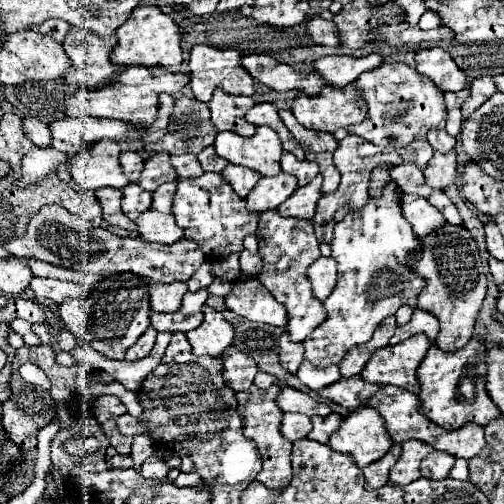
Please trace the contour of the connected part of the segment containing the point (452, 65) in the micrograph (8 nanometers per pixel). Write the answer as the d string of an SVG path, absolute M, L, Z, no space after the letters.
M424 48L416 52L416 70L428 76L440 90L458 92L466 86L466 74L442 48Z

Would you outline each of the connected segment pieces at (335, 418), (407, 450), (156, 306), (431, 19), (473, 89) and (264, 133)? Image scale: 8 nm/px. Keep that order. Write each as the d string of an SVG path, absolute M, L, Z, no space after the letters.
M328 414L326 418L322 416L312 416L312 424L314 424L314 430L308 434L310 440L320 440L320 442L328 442L330 434L336 430L336 426L340 426L342 422L342 416L340 414Z
M404 442L402 444L402 454L398 462L390 470L390 482L398 486L406 486L414 480L420 478L420 462L432 452L432 446L424 442Z
M148 282L150 288L150 308L154 312L174 312L180 308L182 296L188 292L184 282Z
M430 10L424 12L420 22L418 22L420 30L432 30L432 28L438 28L438 26L440 26L440 18L436 18L436 14L432 14Z
M480 76L472 80L470 84L470 96L462 104L462 118L466 120L476 108L480 108L492 94L496 92L496 86L492 86L492 76Z
M260 126L252 138L240 138L238 134L218 132L214 150L230 164L246 166L262 176L280 174L282 144L278 134L268 126Z

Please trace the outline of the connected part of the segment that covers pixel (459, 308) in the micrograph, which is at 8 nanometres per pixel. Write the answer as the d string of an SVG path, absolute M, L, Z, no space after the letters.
M452 224L444 226L440 234L430 234L428 238L422 238L422 242L422 258L410 258L412 270L424 274L424 280L428 280L424 294L420 294L418 298L418 308L434 314L440 322L440 332L434 344L444 352L456 352L464 348L468 340L474 336L474 322L486 296L486 274L480 260L480 252L470 232L466 228Z

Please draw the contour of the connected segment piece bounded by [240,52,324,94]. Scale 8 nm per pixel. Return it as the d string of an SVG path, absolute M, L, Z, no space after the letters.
M242 54L240 64L248 70L252 78L266 84L268 88L276 92L288 92L288 90L302 90L306 94L318 94L320 88L324 88L320 76L314 72L308 76L302 76L300 72L294 72L286 64L274 64L274 58L270 54Z

